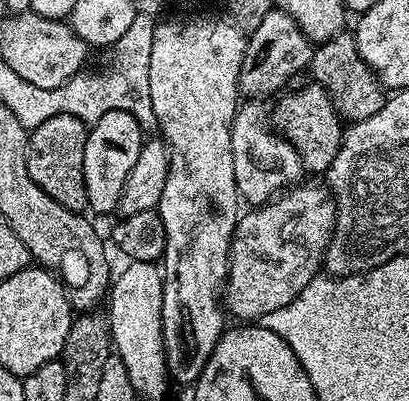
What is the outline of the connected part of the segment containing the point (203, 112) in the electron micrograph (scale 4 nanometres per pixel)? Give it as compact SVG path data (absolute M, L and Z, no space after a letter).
M168 18L165 22L157 21L150 51L150 97L159 137L168 148L168 175L166 188L162 188L158 213L164 229L162 322L165 358L173 383L195 383L226 329L221 298L224 282L228 279L228 250L242 214L242 199L234 180L234 156L230 152L230 128L240 94L238 76L244 59L246 36L231 20L221 18Z

